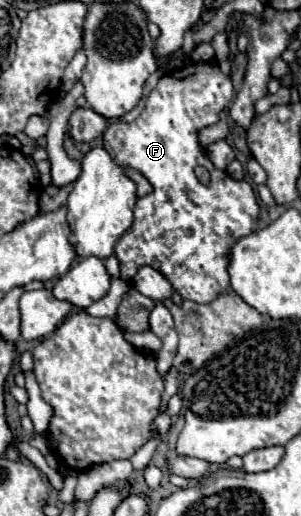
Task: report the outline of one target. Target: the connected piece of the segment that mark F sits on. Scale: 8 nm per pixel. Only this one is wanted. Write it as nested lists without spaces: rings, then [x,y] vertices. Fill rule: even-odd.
[[[215,61],[193,63],[185,69],[191,71],[187,71],[183,77],[163,75],[159,79],[157,87],[147,97],[145,109],[133,123],[115,121],[103,131],[103,145],[113,155],[113,159],[119,165],[129,165],[141,171],[153,185],[153,193],[137,199],[133,225],[117,241],[115,255],[121,263],[123,281],[129,283],[141,265],[151,265],[171,281],[183,299],[191,299],[195,303],[211,303],[217,295],[229,289],[229,251],[237,239],[253,233],[259,221],[259,205],[251,183],[237,183],[225,171],[215,169],[203,147],[197,143],[199,131],[217,123],[219,113],[231,103],[235,93],[231,79],[221,73]],[[195,165],[203,165],[209,171],[211,181],[207,185],[197,181],[193,173]]]

